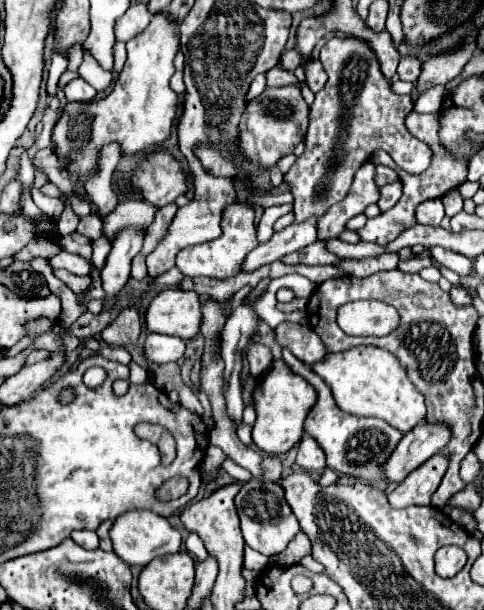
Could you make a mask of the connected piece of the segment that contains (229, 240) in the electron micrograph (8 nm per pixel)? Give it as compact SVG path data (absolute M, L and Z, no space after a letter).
M231 204L221 214L221 230L223 234L211 242L183 248L177 254L177 268L185 276L213 276L217 280L231 278L241 272L241 262L245 260L245 254L257 246L255 238L255 214L251 206L245 204Z

